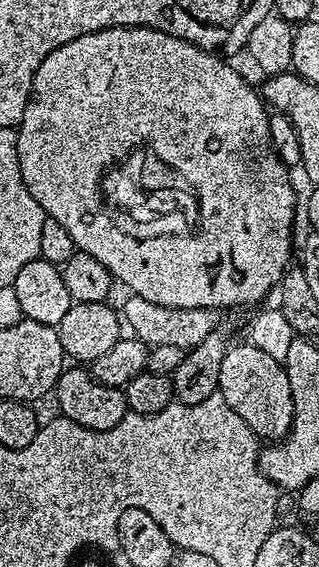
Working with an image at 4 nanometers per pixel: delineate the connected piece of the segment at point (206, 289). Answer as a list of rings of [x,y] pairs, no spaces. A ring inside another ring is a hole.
[[[114,26],[108,30],[98,30],[85,36],[77,36],[77,40],[69,40],[69,44],[61,44],[57,52],[49,52],[45,60],[41,60],[41,68],[31,81],[31,95],[27,98],[25,112],[17,127],[17,156],[21,176],[25,180],[25,188],[29,188],[29,196],[41,204],[43,213],[47,217],[57,220],[62,224],[65,232],[73,239],[76,250],[85,252],[89,256],[97,256],[103,259],[105,268],[109,268],[112,279],[123,286],[128,286],[130,293],[136,298],[151,300],[153,304],[161,304],[169,308],[201,308],[208,312],[214,310],[227,310],[230,306],[251,306],[259,302],[267,293],[274,291],[279,283],[283,281],[293,262],[293,246],[291,250],[291,225],[295,222],[295,190],[291,187],[291,178],[288,167],[277,156],[277,152],[271,143],[269,136],[269,110],[265,105],[260,91],[255,90],[230,66],[230,61],[224,60],[218,54],[210,54],[185,40],[177,40],[177,36],[169,36],[160,30],[145,28],[144,26]],[[148,146],[153,152],[159,153],[162,158],[175,161],[189,176],[193,177],[195,186],[199,186],[199,194],[203,194],[202,214],[207,219],[207,230],[205,236],[200,239],[192,239],[186,248],[154,247],[147,244],[129,244],[129,239],[117,236],[113,228],[105,224],[101,208],[104,201],[101,199],[101,188],[99,187],[99,170],[115,154],[120,154],[132,148],[143,148]]]

